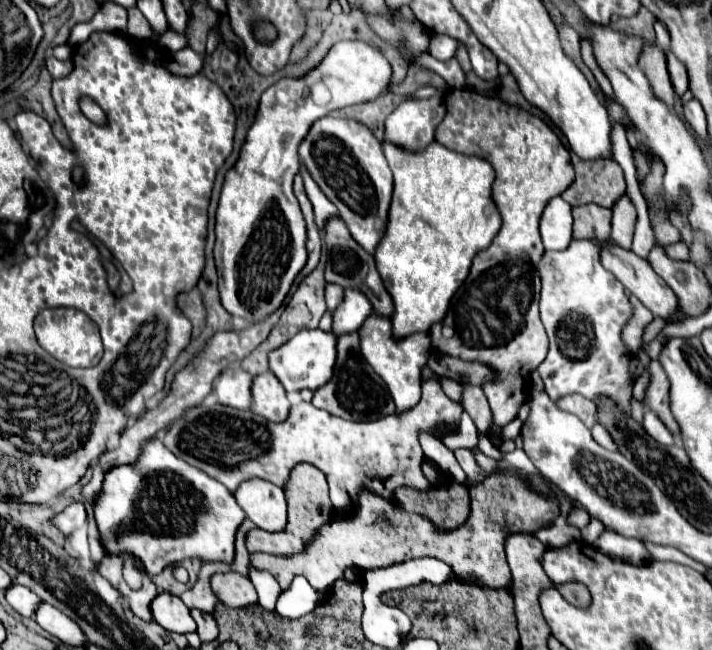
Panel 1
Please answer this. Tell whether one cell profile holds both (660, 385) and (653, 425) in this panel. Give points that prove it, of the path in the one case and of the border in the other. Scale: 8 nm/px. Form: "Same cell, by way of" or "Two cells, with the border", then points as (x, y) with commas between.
Two cells, with the border (646, 408), (653, 410), (677, 439)

